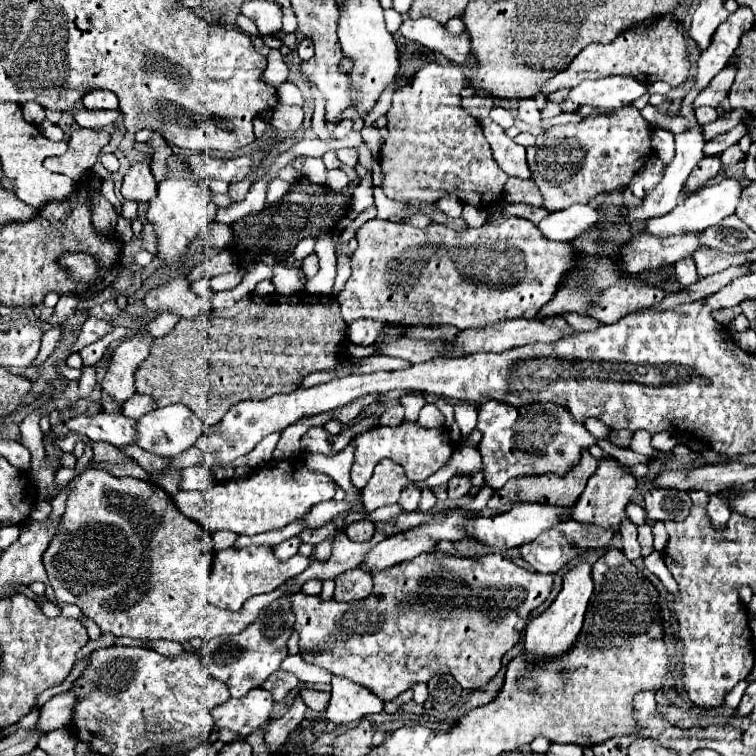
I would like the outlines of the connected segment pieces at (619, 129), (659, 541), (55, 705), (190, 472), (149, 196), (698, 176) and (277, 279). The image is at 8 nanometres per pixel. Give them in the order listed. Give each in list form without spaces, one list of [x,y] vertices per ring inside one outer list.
[[[633,104],[613,108],[599,116],[585,116],[577,124],[561,124],[561,134],[545,132],[545,146],[527,148],[527,164],[537,182],[547,210],[587,204],[601,192],[627,188],[635,172],[651,158],[651,124]]]
[[[658,521],[653,524],[653,536],[655,550],[663,552],[663,548],[667,546],[667,538],[669,538],[669,534],[667,534],[667,530],[665,530],[664,522]]]
[[[71,690],[53,696],[49,702],[45,702],[45,706],[41,710],[41,718],[37,722],[37,728],[45,730],[45,732],[55,730],[55,728],[63,728],[71,720],[75,700],[77,700],[77,696]]]
[[[191,466],[181,470],[181,482],[179,482],[179,490],[207,490],[213,488],[217,484],[215,476],[211,470],[203,468],[203,466]]]
[[[139,160],[123,176],[121,194],[123,194],[123,198],[135,200],[135,202],[149,202],[155,198],[155,192],[157,192],[157,182],[151,176],[149,162]]]
[[[705,156],[705,158],[693,168],[691,176],[687,178],[685,188],[687,188],[687,190],[699,188],[705,180],[713,178],[719,170],[721,170],[721,158],[719,158],[719,156]]]
[[[275,256],[275,274],[273,274],[273,284],[275,284],[275,290],[277,294],[295,294],[301,290],[301,280],[299,280],[299,274],[295,274],[293,270],[285,268],[281,264],[281,258]]]

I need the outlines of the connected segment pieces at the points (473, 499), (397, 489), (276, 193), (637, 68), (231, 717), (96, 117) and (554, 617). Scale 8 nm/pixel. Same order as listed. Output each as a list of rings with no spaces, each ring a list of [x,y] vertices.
[[[483,486],[477,494],[467,494],[459,500],[445,500],[445,502],[437,502],[437,512],[441,512],[443,508],[471,508],[471,510],[479,510],[483,506],[487,506],[487,500],[491,498],[491,488]]]
[[[381,460],[379,470],[373,472],[367,488],[363,488],[363,506],[367,512],[375,508],[389,506],[399,502],[401,492],[411,486],[413,482],[405,476],[403,468],[393,460]]]
[[[275,178],[271,184],[269,184],[269,190],[267,190],[267,204],[275,204],[283,194],[287,194],[291,190],[291,184],[281,180],[281,178]]]
[[[665,14],[661,18],[655,16],[651,20],[645,20],[637,28],[621,32],[609,44],[589,44],[579,52],[579,56],[575,56],[575,60],[563,72],[559,72],[559,76],[547,82],[541,88],[541,92],[551,94],[559,88],[575,88],[583,80],[597,80],[609,74],[629,74],[645,84],[663,80],[675,88],[689,78],[689,72],[691,72],[691,60],[687,50],[687,32],[675,16]]]
[[[253,688],[243,698],[229,698],[225,704],[213,708],[217,728],[227,728],[239,736],[251,734],[255,728],[269,722],[273,710],[273,696],[263,688]]]
[[[79,110],[75,114],[75,122],[83,128],[103,128],[107,124],[115,124],[121,116],[119,110]]]
[[[581,560],[563,576],[563,586],[561,586],[557,598],[553,600],[553,604],[545,612],[541,612],[537,618],[529,620],[529,624],[525,628],[525,652],[529,656],[535,656],[537,660],[543,660],[549,656],[559,656],[559,654],[567,652],[573,646],[573,642],[583,626],[583,616],[589,606],[591,594],[593,594],[591,564],[587,560]]]

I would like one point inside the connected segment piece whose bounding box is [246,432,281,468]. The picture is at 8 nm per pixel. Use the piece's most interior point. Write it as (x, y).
(262, 453)

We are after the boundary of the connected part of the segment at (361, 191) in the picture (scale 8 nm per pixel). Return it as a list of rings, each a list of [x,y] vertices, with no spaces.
[[[371,176],[361,180],[361,184],[355,188],[353,198],[351,198],[351,218],[357,218],[365,208],[373,204],[373,192],[371,192]]]

